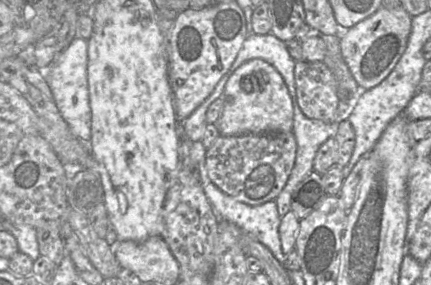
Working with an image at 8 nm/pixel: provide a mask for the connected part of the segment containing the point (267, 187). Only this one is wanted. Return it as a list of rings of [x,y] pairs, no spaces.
[[[293,132],[220,135],[206,151],[210,180],[232,198],[257,206],[275,200],[285,187],[294,166],[297,143]]]

